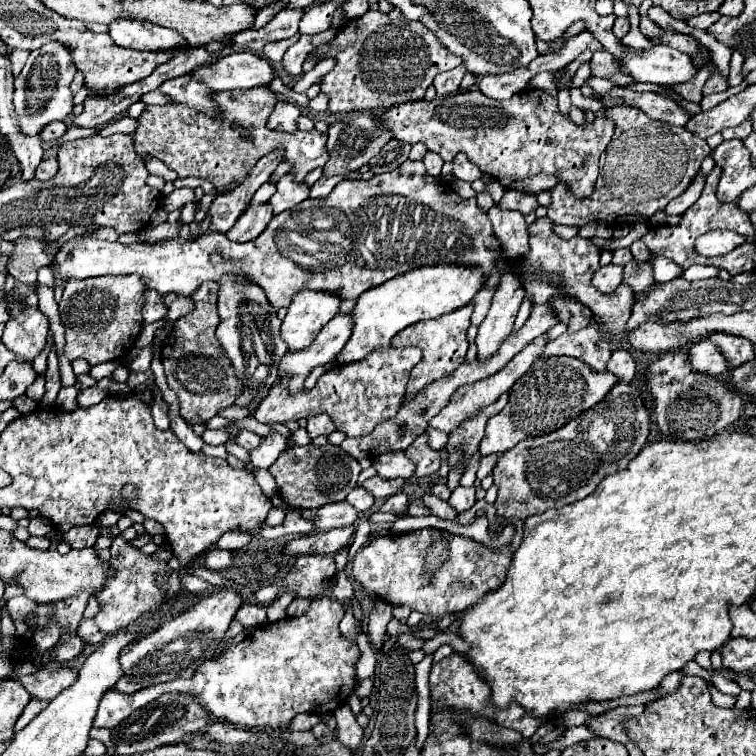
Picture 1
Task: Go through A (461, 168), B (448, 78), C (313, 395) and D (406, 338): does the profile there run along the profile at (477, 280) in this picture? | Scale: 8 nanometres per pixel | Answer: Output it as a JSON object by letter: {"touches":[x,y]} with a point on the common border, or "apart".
{"A":"apart","B":"apart","C":{"touches":[365,357]},"D":{"touches":[427,319]}}

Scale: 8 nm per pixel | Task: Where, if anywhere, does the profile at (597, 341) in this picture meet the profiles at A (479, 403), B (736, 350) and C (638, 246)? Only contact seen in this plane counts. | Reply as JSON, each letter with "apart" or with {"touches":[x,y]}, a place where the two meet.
{"A":{"touches":[545,348]},"B":"apart","C":"apart"}

